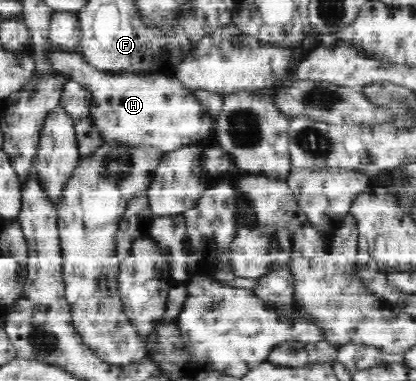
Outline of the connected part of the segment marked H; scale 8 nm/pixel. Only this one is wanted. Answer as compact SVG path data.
M53 49L46 54L46 64L92 90L90 119L102 142L118 142L119 146L129 150L149 144L167 154L197 143L215 131L215 117L176 76L145 72L105 74L105 71L91 67L79 51L71 53Z

